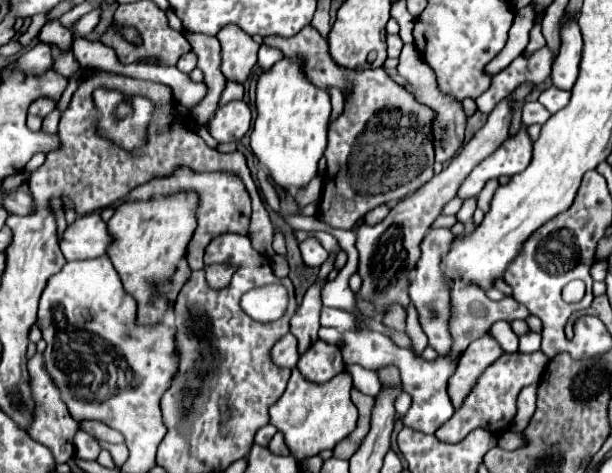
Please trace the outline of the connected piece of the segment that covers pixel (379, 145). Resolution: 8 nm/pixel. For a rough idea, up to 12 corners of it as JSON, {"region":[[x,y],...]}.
{"region":[[312,25],[264,37],[318,87],[328,129],[316,211],[352,229],[434,177],[436,113],[382,67],[344,75]]}

